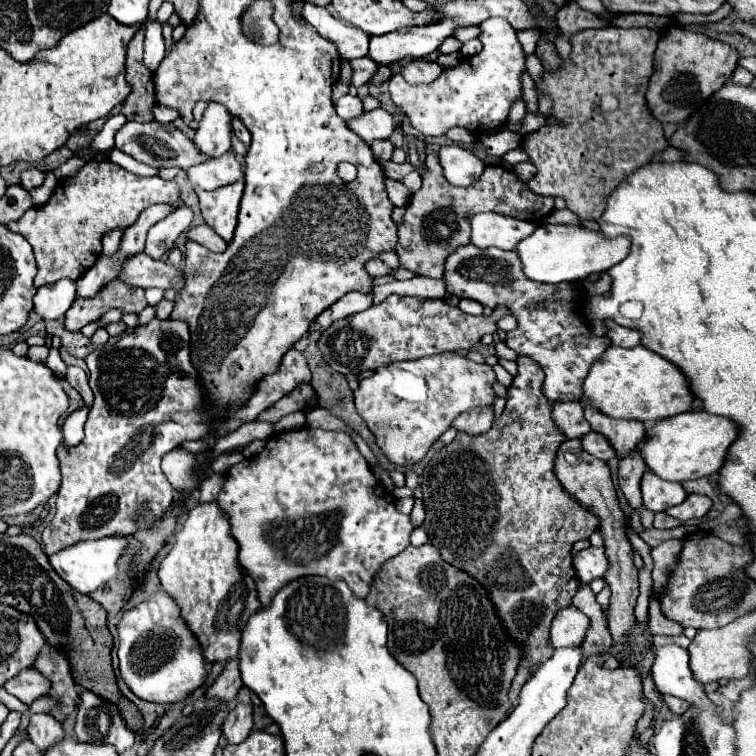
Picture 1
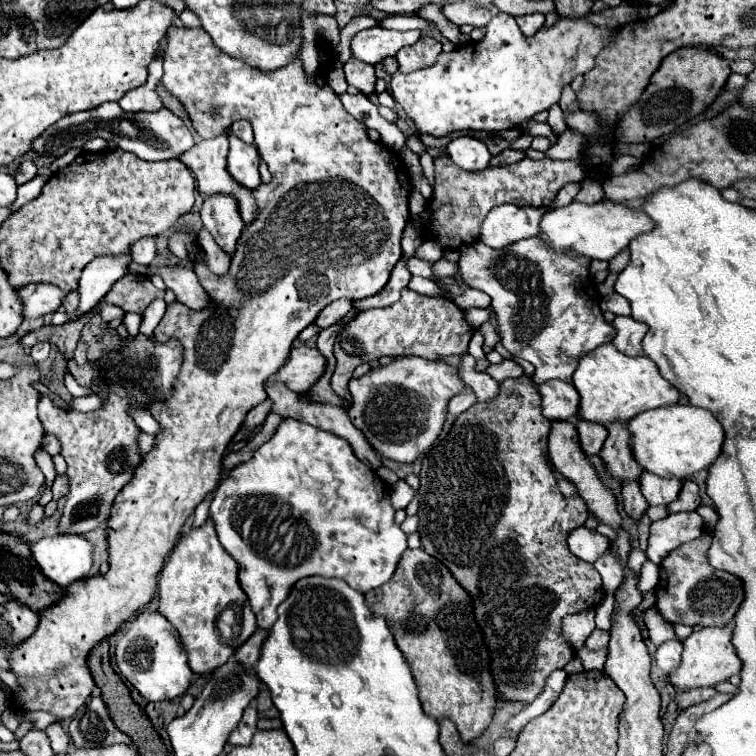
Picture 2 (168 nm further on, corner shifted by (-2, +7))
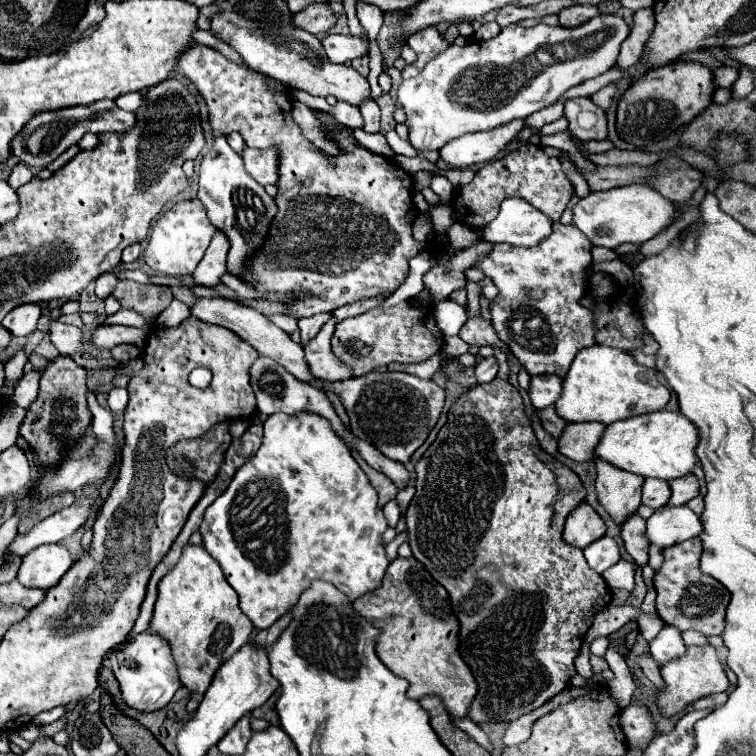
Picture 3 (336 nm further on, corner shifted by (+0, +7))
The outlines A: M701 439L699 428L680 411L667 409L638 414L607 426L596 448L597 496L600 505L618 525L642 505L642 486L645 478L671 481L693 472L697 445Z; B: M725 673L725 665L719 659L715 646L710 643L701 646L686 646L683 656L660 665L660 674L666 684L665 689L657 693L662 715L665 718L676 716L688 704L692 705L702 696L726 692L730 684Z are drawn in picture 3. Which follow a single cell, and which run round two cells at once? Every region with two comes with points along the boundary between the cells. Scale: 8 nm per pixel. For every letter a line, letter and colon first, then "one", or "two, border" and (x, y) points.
A: two, border (596, 457), (605, 459), (629, 472), (640, 474), (644, 478)
B: one

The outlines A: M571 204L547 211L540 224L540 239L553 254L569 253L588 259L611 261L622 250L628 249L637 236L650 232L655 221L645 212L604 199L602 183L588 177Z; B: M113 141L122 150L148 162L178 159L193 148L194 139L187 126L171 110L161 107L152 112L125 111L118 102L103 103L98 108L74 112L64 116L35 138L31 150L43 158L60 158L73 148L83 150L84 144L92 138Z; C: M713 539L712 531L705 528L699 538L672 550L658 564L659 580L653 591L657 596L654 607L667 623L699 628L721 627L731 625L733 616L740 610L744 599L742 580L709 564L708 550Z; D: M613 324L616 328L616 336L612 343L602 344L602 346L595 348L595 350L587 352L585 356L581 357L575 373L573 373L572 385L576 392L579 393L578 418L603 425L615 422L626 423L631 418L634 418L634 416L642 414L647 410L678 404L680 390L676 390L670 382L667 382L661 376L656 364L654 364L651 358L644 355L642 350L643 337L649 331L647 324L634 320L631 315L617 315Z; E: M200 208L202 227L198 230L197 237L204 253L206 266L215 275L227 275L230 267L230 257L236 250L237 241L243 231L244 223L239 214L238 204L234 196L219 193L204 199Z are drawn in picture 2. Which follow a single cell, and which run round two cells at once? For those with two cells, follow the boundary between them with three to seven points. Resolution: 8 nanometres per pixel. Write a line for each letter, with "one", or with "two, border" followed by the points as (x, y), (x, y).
A: two, border (603, 199), (593, 203), (574, 201)
B: one
C: one
D: two, border (612, 343), (629, 356), (643, 355)
E: two, border (201, 227), (215, 242), (230, 256)

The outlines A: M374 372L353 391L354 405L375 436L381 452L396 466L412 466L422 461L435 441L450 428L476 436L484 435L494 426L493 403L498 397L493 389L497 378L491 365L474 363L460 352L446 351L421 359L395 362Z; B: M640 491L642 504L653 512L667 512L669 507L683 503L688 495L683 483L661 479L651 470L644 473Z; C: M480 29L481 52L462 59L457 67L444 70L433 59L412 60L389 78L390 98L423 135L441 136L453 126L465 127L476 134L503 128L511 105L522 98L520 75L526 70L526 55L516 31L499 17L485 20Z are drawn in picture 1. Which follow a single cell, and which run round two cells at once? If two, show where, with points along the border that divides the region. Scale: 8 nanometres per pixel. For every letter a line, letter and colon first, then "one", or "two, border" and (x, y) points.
A: two, border (492, 409), (489, 407), (477, 407), (466, 410), (452, 421), (451, 427)
B: one
C: two, border (444, 70), (432, 82), (424, 84), (409, 84), (400, 72)

